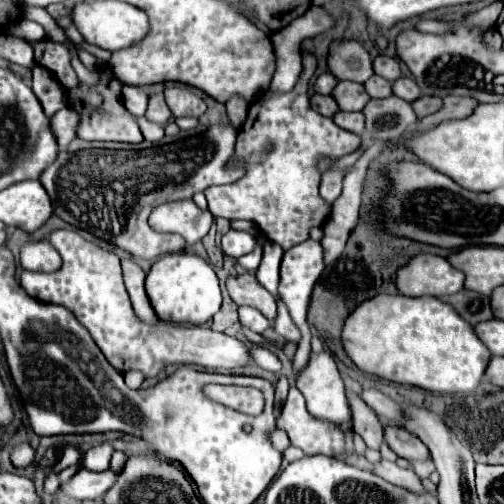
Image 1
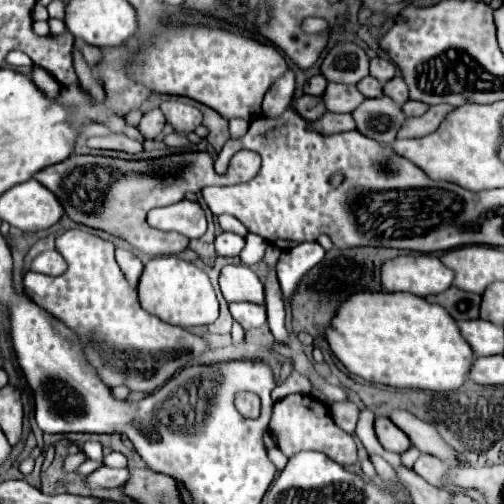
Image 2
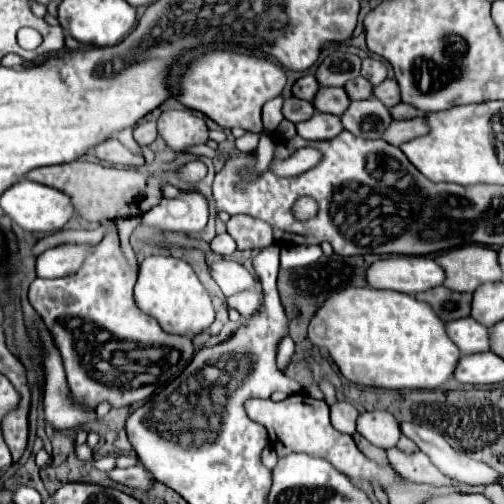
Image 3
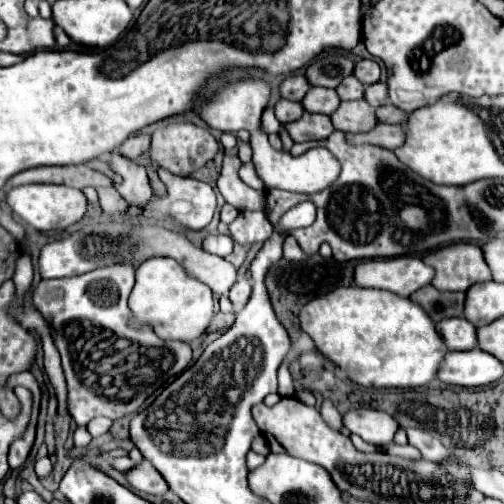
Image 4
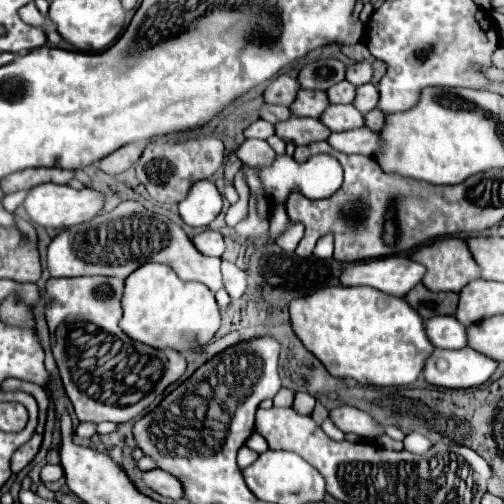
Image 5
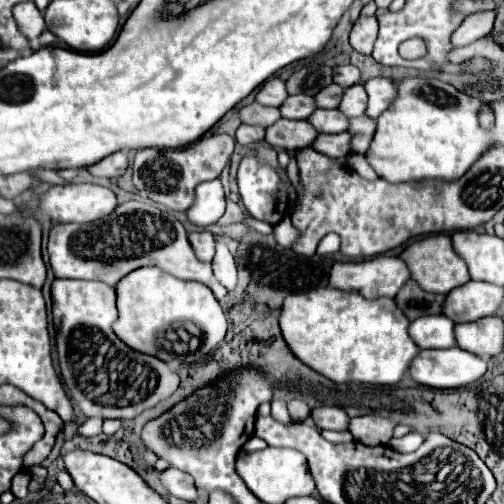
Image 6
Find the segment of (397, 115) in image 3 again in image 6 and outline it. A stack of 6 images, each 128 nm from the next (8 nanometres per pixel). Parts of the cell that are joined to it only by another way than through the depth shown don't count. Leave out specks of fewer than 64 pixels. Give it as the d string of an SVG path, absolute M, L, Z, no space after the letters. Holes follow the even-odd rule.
M368 116L350 118L350 128L348 128L348 134L352 136L350 154L366 154L374 132L376 132L376 122L370 120Z

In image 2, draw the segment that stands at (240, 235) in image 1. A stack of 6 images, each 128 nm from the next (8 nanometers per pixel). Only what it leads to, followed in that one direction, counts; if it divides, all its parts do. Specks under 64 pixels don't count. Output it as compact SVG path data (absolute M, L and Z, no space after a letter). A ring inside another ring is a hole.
M222 232L220 236L216 236L214 246L220 256L238 256L244 248L244 238L232 232Z

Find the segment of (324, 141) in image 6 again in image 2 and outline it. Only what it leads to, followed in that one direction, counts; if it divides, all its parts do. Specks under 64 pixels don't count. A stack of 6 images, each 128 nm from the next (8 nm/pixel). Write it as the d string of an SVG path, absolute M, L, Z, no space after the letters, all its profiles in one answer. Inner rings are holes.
M448 104L430 106L424 116L408 118L406 124L404 124L404 128L400 128L400 136L398 138L422 138L422 136L432 134L440 126L440 122L444 120L444 116L450 110L454 110L454 108L448 106Z

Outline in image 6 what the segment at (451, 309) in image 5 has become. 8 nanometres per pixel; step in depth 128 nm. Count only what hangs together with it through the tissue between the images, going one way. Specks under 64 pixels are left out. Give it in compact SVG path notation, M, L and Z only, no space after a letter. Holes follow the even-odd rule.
M408 280L408 284L404 284L404 288L400 288L394 298L404 316L408 316L408 320L416 320L426 314L440 314L444 302L442 294L424 292L414 280Z

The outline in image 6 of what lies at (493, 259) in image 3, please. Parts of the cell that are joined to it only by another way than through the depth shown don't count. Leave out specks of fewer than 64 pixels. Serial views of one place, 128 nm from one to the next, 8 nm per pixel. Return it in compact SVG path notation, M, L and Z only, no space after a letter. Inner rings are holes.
M434 234L434 236L426 236L422 240L414 240L400 254L400 258L408 264L410 278L416 280L420 284L420 288L424 288L426 292L432 292L432 294L448 294L452 288L462 286L470 280L468 268L466 268L464 260L460 260L460 256L456 256L456 252L452 250L452 242L450 242L448 234Z

